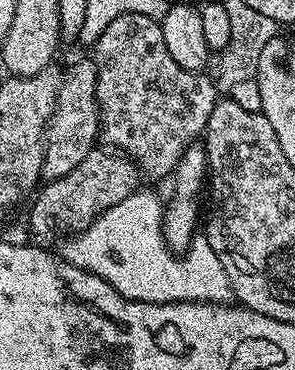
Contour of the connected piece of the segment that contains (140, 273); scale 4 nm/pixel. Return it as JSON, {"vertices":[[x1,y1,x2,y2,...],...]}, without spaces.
{"vertices":[[136,191,133,195,129,195,129,199,121,199,121,203,117,203,113,207,109,207,105,212,96,217,88,229,83,229,81,232,68,236,62,242,63,253,61,252,62,260,68,261,73,267,84,269,90,273,97,274,101,279,105,279,105,283,109,283,112,290,119,297,128,297,131,301,148,301,154,305,172,305,174,301,210,301,212,303,227,303,232,300,231,284,229,283,229,275,225,275,225,267,221,267,221,259,217,259,216,253,213,252,213,247,209,247,206,236,197,235,191,241,190,249,186,250,182,255,176,255,169,246,163,234,163,211,165,208,164,202,159,202,159,197,155,193,143,193,144,191]]}

